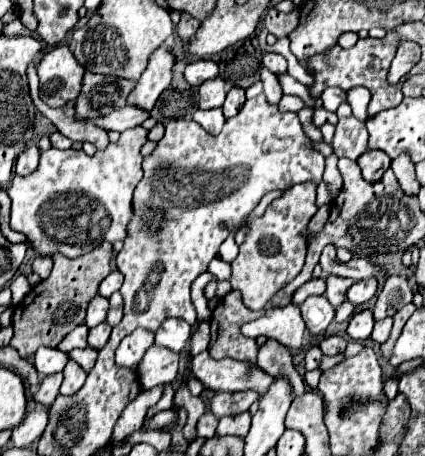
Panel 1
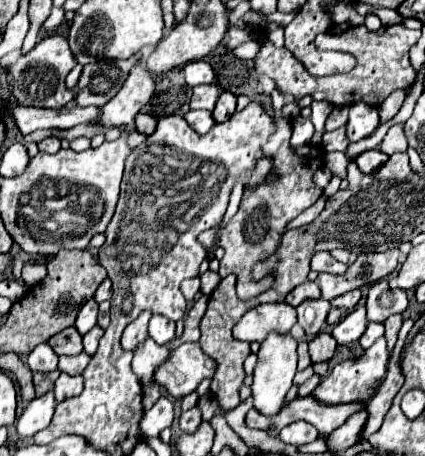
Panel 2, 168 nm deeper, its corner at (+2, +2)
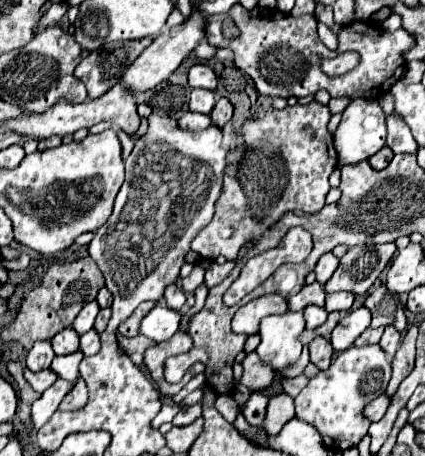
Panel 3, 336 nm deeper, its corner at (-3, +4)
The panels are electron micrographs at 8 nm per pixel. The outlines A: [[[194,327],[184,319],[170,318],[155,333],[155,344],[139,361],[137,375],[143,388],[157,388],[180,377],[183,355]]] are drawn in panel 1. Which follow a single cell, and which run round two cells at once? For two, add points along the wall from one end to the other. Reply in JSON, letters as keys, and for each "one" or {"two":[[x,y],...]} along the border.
{"A":{"two":[[154,344],[160,344],[182,355]]}}

